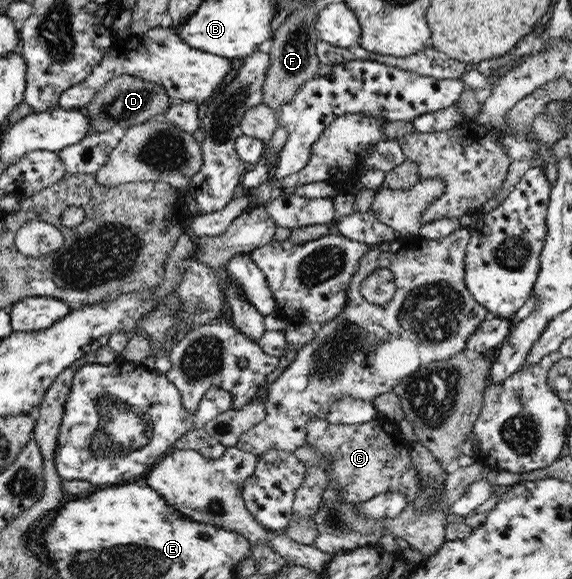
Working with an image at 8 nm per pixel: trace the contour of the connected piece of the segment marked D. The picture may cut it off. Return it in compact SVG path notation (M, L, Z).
M128 74L117 75L108 80L91 102L81 107L80 110L89 115L91 132L109 131L114 124L126 129L131 125L143 124L150 118L164 114L171 106L169 97L168 89L165 89L163 85Z

